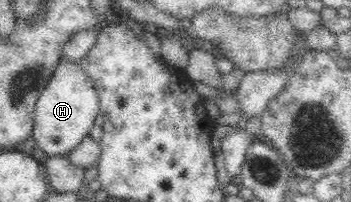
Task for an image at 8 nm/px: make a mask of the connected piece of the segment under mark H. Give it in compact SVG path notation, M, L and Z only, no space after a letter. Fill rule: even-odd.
M62 57L54 72L55 75L40 92L35 103L35 117L30 135L48 157L68 156L72 153L82 139L89 136L90 129L94 127L94 119L99 113L99 97L94 83L84 74L80 64L70 63Z

